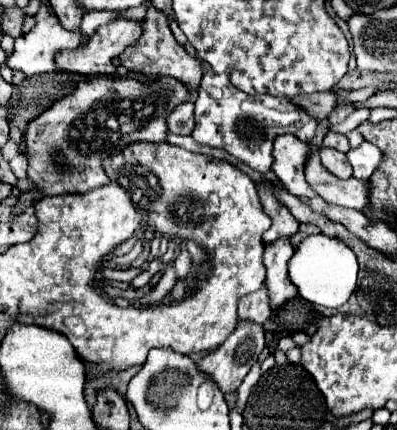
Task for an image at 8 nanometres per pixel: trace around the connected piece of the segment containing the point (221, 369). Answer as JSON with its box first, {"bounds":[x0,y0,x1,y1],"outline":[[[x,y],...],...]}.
{"bounds":[198,320,266,392],"outline":[[[242,320],[238,324],[238,328],[226,338],[226,342],[222,346],[218,346],[214,352],[210,352],[208,356],[204,356],[198,362],[198,368],[206,374],[210,374],[214,378],[214,382],[222,388],[222,392],[230,392],[230,390],[238,390],[238,386],[242,384],[244,376],[248,374],[248,370],[252,368],[252,364],[258,360],[262,348],[266,344],[266,332],[260,324],[250,324],[250,320]]]}

